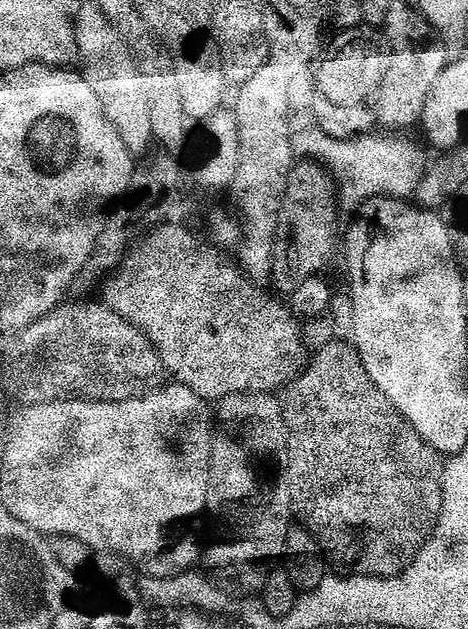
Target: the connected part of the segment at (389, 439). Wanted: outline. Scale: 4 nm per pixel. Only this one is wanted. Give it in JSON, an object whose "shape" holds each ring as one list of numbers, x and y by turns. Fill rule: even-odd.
{"shape":[[334,339,327,347,316,350,304,371,284,390,281,409,285,413,285,422,289,428,289,464,287,466,287,480,289,482,289,499,293,502,293,511,298,521,304,528,309,529,317,537,317,542,325,551,326,558,333,561,339,568,345,569,346,574,358,577,394,577,405,568,412,565,413,560,419,555,421,548,433,536,433,530,441,521,443,511,443,475,445,474,445,461,442,454,415,431,401,412,375,387,371,375,367,375,367,367,363,367,363,359,357,354,356,348,348,340]]}

